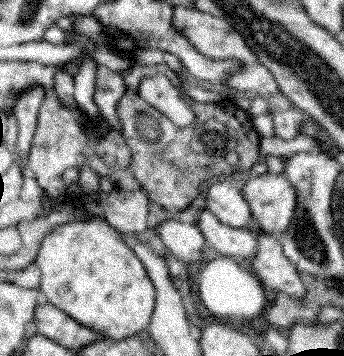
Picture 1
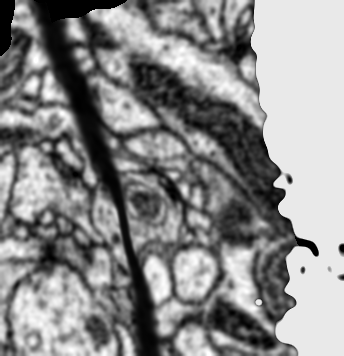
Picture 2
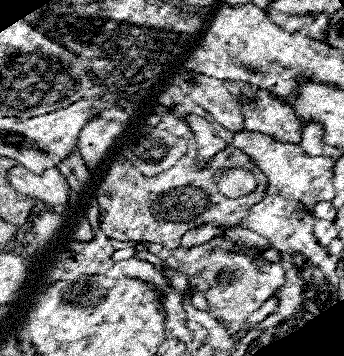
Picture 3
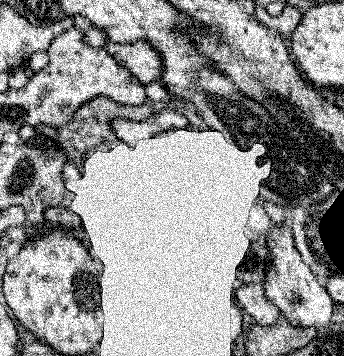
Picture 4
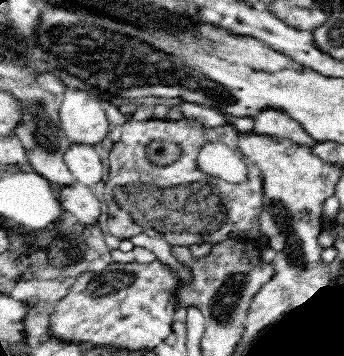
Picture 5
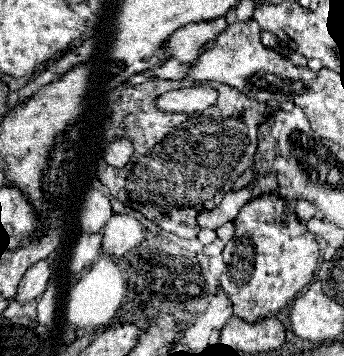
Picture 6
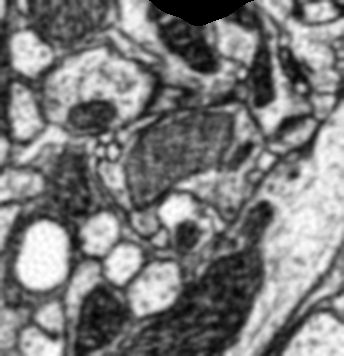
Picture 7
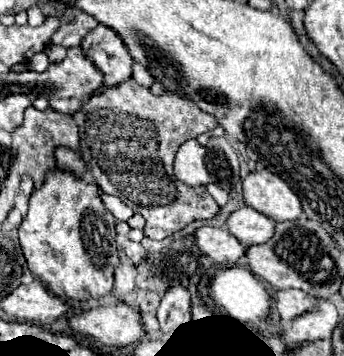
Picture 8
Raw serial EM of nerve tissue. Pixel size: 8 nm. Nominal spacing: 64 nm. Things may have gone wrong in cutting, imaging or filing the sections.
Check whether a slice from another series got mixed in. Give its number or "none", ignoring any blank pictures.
none

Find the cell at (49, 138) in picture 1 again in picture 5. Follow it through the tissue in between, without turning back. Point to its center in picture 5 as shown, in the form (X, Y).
(223, 283)

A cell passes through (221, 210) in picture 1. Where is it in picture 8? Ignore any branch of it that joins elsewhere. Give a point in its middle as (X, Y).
(250, 227)

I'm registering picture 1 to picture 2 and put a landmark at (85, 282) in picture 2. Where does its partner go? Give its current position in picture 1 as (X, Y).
(118, 229)

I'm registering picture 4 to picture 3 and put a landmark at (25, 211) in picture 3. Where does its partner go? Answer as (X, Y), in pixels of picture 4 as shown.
(247, 334)

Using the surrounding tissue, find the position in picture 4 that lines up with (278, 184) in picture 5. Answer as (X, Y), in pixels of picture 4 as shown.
(84, 95)

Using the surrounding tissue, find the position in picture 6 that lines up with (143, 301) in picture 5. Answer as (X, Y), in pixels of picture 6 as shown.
(275, 251)

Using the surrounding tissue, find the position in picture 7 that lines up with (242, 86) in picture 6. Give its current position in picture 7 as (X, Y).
(258, 114)

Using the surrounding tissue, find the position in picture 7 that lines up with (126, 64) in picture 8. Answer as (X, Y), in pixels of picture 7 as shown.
(275, 142)

